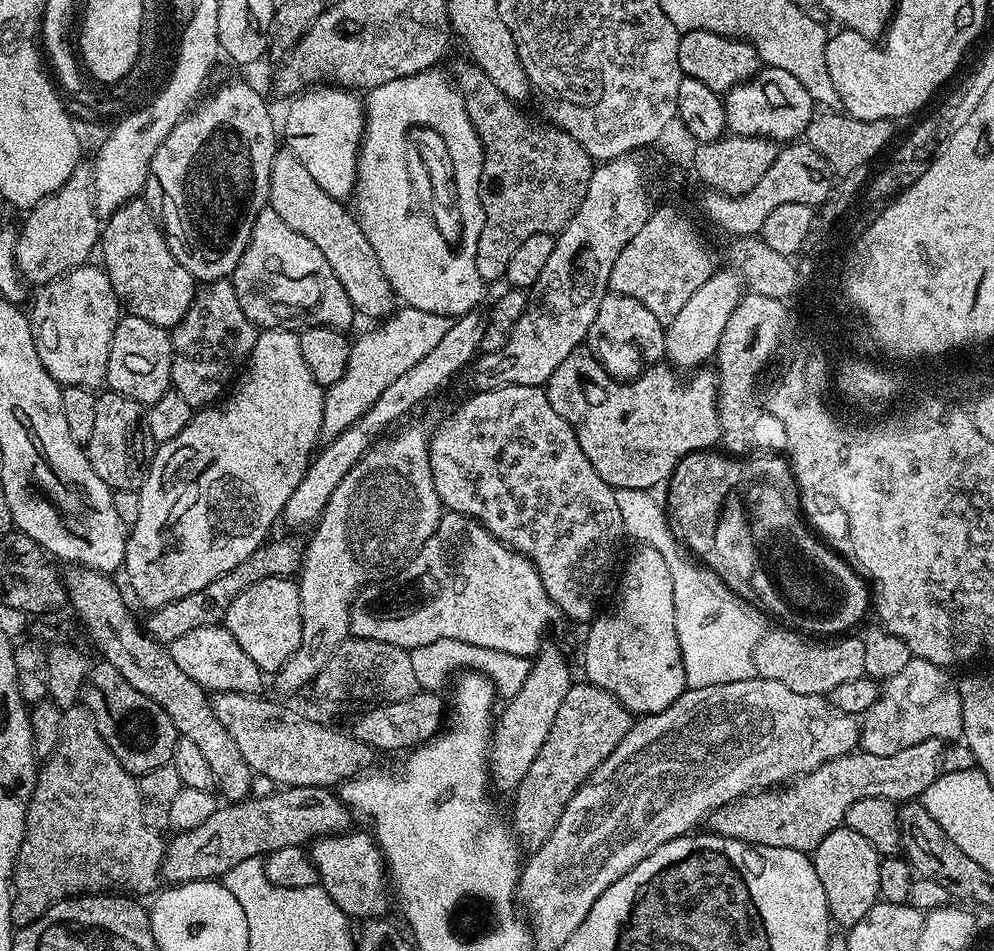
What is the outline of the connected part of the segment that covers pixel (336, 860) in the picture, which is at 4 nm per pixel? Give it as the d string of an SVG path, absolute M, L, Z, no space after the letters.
M349 830L335 836L321 836L310 844L310 855L319 887L350 918L360 916L361 921L380 918L385 915L390 900L390 877L386 871L383 852L376 844L375 836L367 831Z

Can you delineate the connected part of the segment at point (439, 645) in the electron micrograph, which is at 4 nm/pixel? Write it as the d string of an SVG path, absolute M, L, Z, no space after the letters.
M439 640L411 649L411 653L414 675L418 677L421 689L424 690L440 690L444 683L445 685L449 683L450 678L467 670L481 672L496 687L497 697L511 698L514 694L518 694L518 690L522 690L522 682L526 682L532 669L532 660L529 657L495 652L492 648L474 646L457 640Z

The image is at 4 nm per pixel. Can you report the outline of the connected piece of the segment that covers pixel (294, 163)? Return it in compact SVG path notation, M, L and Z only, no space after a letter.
M277 151L274 162L270 166L270 194L268 204L290 226L290 230L298 230L302 238L310 238L322 254L326 254L326 262L330 262L330 270L338 274L338 282L346 290L353 309L364 316L384 318L393 311L394 293L392 284L380 265L380 259L374 254L359 219L351 211L344 209L341 201L335 200L306 171L306 166L298 162L293 152Z

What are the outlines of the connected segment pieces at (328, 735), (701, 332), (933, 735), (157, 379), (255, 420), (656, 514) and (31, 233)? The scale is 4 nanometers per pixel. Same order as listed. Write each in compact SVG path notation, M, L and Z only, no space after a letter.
M218 692L211 697L214 714L218 714L218 722L226 726L230 738L242 750L242 758L252 768L257 777L265 776L273 780L273 785L285 788L331 788L367 772L377 763L378 753L375 748L358 742L351 736L339 732L336 728L323 728L316 720L307 720L300 712L287 708L284 704L275 704L272 700L259 700L261 697L246 692Z
M731 270L713 271L712 277L706 282L702 282L702 286L698 286L698 290L694 290L694 294L686 302L686 306L682 306L680 313L665 327L665 357L680 370L683 368L696 370L708 360L711 361L720 348L722 330L726 330L726 322L730 322L730 314L734 314L741 299L742 281L740 277Z
M913 659L906 662L906 666L902 666L902 670L898 670L898 674L894 674L889 680L883 681L880 696L874 702L874 706L870 706L870 710L864 713L860 726L860 743L859 747L863 751L870 754L898 754L898 750L906 750L906 746L918 746L918 742L926 742L927 740L942 740L945 742L956 742L964 735L964 727L962 726L962 702L960 701L960 690L957 681L951 680L949 673L945 669L940 668L934 662L926 662L925 660Z
M121 315L110 342L107 387L145 406L158 402L172 388L172 338L169 329L154 326L146 318Z
M288 328L263 329L257 335L256 345L246 361L246 367L239 380L235 387L223 397L219 406L208 406L197 411L192 421L182 430L182 434L178 434L178 438L170 438L170 442L159 445L152 457L152 464L148 467L144 484L138 489L140 493L138 522L130 525L130 531L127 533L128 545L124 551L124 560L136 560L136 585L130 589L133 597L140 593L140 588L202 590L202 586L210 586L214 578L222 578L222 574L234 570L238 562L246 562L246 558L250 558L250 554L254 554L254 550L261 548L269 539L268 531L283 517L286 502L290 502L290 494L294 494L298 482L302 482L306 474L309 463L317 451L318 441L321 439L320 427L322 426L325 389L314 378L314 374L310 374L310 366L306 366L306 361L302 358L299 335Z
M617 488L615 494L625 533L631 539L633 536L637 545L645 544L658 550L658 554L666 558L666 566L670 566L670 578L674 582L674 626L682 654L685 685L701 688L753 679L756 676L754 646L766 631L761 609L735 596L724 585L719 571L711 572L703 568L702 563L692 558L687 560L680 553L682 544L672 532L665 505L661 501L659 504L651 491Z
M78 166L74 174L61 186L57 192L50 194L27 213L24 220L24 229L19 229L16 238L16 268L21 277L29 285L43 286L54 278L66 274L71 268L78 268L89 263L88 255L97 251L102 231L102 220L96 210L96 203L92 201L92 174L87 167Z

